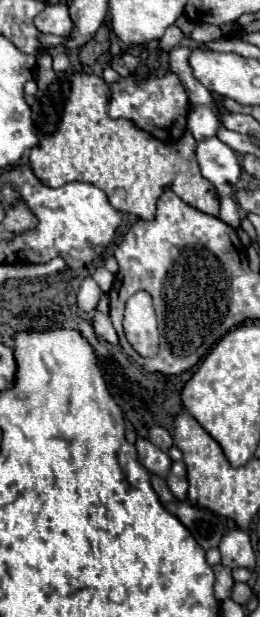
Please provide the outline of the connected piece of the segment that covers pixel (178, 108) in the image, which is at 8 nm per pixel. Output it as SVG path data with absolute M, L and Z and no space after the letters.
M168 72L162 78L156 78L156 76L138 78L136 74L130 74L126 78L112 82L110 92L112 92L110 118L126 118L134 122L140 130L152 134L162 142L176 142L184 136L190 104L182 88L182 82L174 72Z

